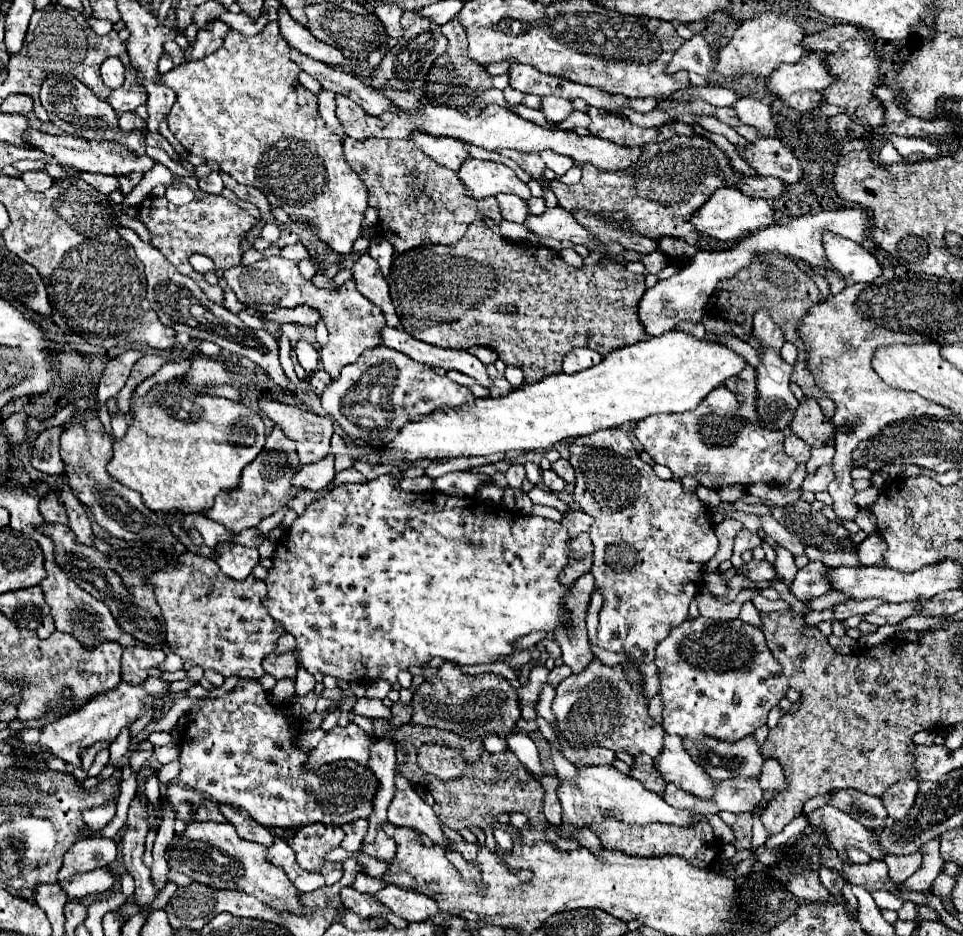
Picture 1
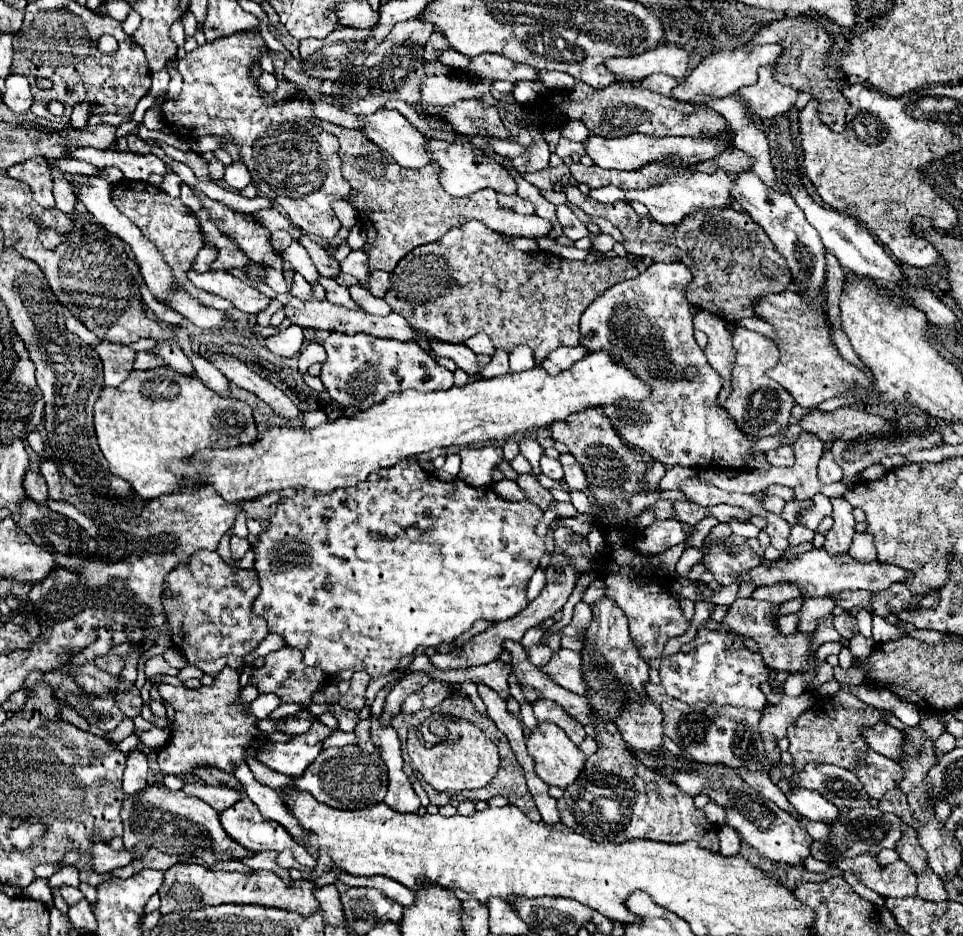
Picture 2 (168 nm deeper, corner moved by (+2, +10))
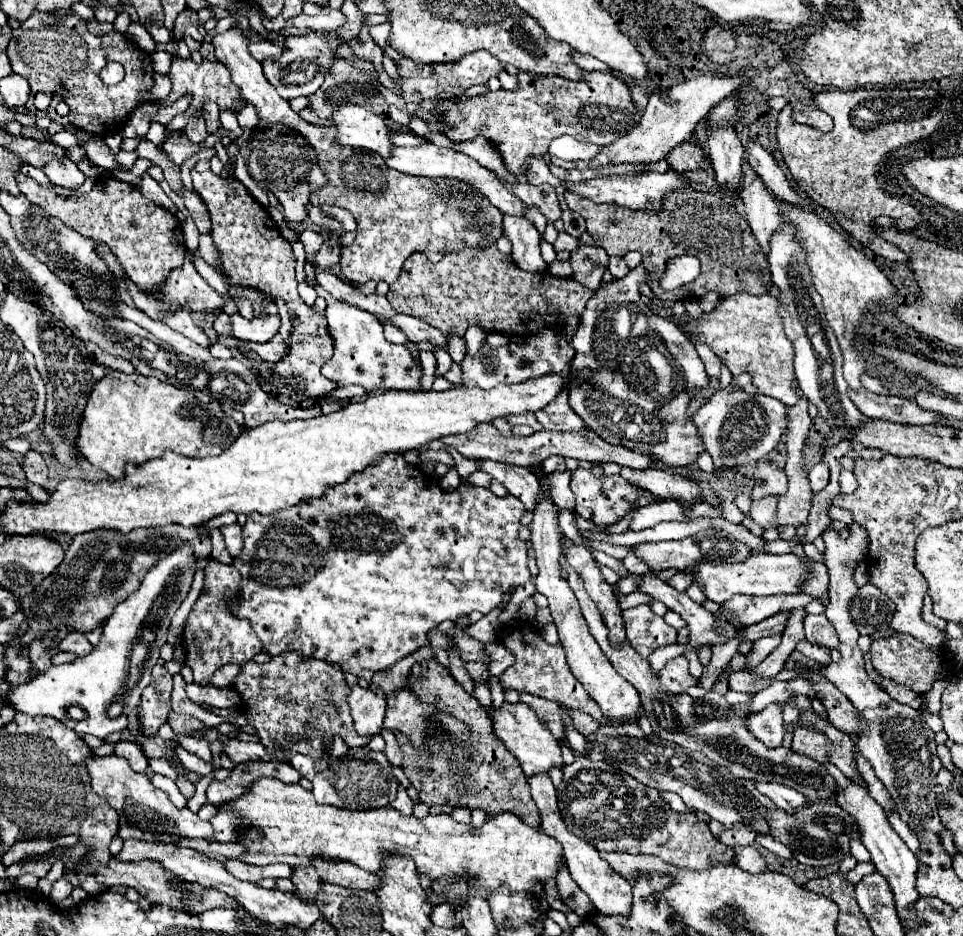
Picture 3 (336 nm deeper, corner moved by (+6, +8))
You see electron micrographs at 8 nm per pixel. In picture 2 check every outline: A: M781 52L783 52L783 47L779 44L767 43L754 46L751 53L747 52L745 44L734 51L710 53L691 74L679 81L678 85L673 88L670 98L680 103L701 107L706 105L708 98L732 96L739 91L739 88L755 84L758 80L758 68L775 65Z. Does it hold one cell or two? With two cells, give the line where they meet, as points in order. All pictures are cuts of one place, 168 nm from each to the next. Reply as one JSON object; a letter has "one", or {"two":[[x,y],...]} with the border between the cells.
{"A":"one"}

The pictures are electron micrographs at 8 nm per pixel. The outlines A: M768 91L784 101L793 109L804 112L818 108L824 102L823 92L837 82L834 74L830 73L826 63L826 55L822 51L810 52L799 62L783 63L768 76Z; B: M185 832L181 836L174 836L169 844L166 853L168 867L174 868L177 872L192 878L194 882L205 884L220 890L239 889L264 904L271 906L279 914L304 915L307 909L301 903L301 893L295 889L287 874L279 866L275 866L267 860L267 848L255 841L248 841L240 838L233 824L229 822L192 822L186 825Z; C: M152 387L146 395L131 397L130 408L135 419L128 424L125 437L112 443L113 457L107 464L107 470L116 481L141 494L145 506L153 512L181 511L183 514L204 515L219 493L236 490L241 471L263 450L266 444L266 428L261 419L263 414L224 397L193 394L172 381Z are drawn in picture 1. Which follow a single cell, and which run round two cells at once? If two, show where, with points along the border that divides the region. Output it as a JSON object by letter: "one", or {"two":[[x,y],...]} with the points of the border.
{"A":"one","B":"one","C":"one"}

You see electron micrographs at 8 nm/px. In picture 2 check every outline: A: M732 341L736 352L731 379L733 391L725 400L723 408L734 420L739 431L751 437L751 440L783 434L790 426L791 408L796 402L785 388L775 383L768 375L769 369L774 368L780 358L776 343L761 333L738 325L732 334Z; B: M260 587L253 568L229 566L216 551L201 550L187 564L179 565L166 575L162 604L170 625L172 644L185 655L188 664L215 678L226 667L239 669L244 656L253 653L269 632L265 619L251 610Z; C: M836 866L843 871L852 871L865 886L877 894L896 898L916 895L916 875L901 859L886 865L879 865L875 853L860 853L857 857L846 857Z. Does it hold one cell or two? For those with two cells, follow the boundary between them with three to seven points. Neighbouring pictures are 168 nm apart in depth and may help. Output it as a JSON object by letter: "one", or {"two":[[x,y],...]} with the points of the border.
{"A":"one","B":"one","C":"one"}

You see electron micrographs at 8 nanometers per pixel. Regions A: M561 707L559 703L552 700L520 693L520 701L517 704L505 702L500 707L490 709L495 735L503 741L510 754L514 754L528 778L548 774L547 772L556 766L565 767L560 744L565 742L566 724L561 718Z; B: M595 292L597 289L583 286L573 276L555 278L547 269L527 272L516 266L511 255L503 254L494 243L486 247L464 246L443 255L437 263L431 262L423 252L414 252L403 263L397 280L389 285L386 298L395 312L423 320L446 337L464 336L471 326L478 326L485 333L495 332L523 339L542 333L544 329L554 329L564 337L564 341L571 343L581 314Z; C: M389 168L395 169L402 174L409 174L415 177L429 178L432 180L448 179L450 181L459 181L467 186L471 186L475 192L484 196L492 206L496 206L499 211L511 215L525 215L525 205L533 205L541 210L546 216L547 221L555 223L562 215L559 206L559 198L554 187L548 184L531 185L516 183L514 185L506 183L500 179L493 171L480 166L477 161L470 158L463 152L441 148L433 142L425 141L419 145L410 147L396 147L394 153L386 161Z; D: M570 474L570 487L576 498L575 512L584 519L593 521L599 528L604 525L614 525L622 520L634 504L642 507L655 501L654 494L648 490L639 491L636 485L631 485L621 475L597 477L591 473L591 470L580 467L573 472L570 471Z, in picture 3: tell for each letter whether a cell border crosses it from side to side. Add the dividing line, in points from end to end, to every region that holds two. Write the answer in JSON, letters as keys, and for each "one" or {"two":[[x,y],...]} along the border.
{"A":{"two":[[519,701],[526,703],[560,742]]},"B":"one","C":{"two":[[506,183],[514,193],[524,205]]},"D":"one"}

